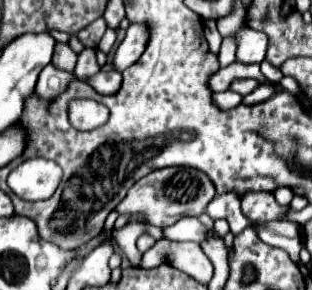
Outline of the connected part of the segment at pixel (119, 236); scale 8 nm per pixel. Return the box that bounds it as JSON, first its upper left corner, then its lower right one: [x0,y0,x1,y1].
[110,219,162,263]

